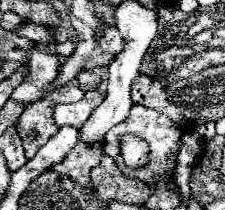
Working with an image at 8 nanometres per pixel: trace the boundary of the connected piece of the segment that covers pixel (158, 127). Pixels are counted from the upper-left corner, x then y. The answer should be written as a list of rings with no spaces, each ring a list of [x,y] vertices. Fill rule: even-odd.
[[[133,105],[133,107],[131,107],[131,115],[129,115],[121,125],[115,125],[113,129],[109,129],[109,133],[107,133],[107,155],[111,155],[111,157],[115,159],[115,163],[121,167],[121,171],[123,171],[125,175],[139,177],[141,181],[145,181],[147,185],[151,185],[157,175],[163,175],[163,173],[167,173],[167,171],[171,171],[171,169],[175,167],[171,153],[177,149],[177,143],[179,143],[179,137],[181,137],[181,135],[183,135],[183,131],[181,131],[169,117],[165,117],[165,115],[161,115],[161,113],[153,111],[153,109],[147,109],[147,107],[143,107],[143,105]],[[125,133],[139,135],[139,137],[148,143],[150,154],[149,162],[145,165],[145,169],[129,169],[129,167],[125,165],[125,161],[123,161],[123,157],[121,157],[121,153],[119,153],[119,151],[121,151],[119,139],[121,139],[121,135],[125,135]]]

